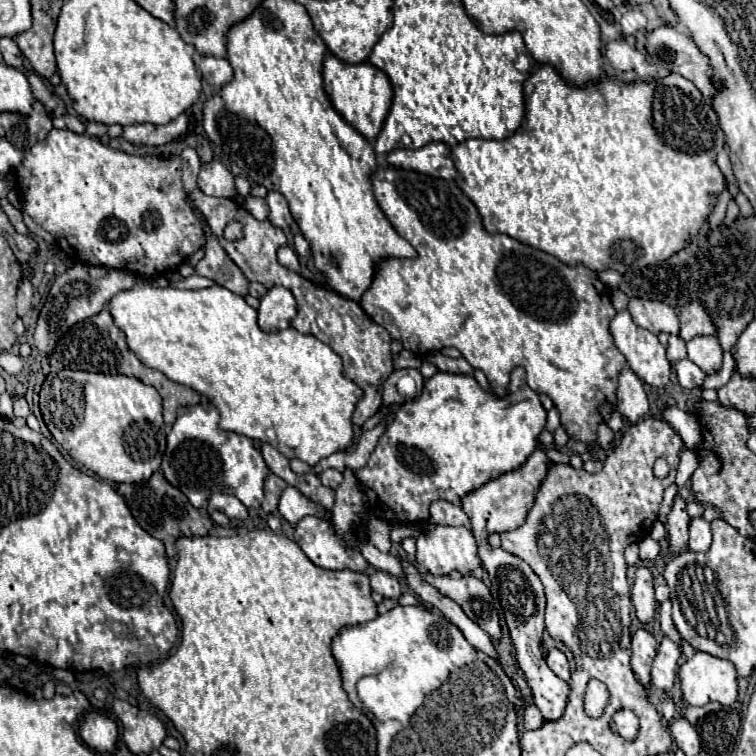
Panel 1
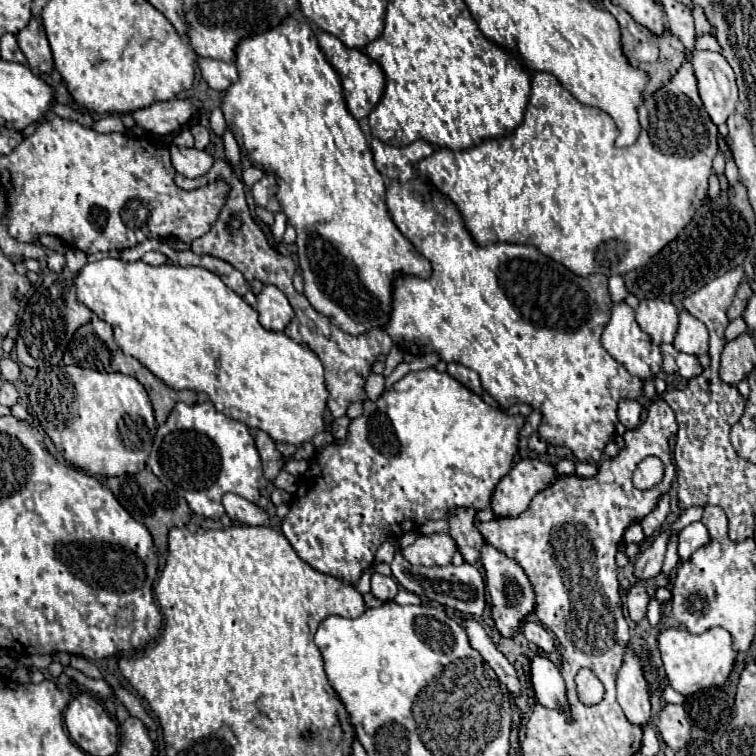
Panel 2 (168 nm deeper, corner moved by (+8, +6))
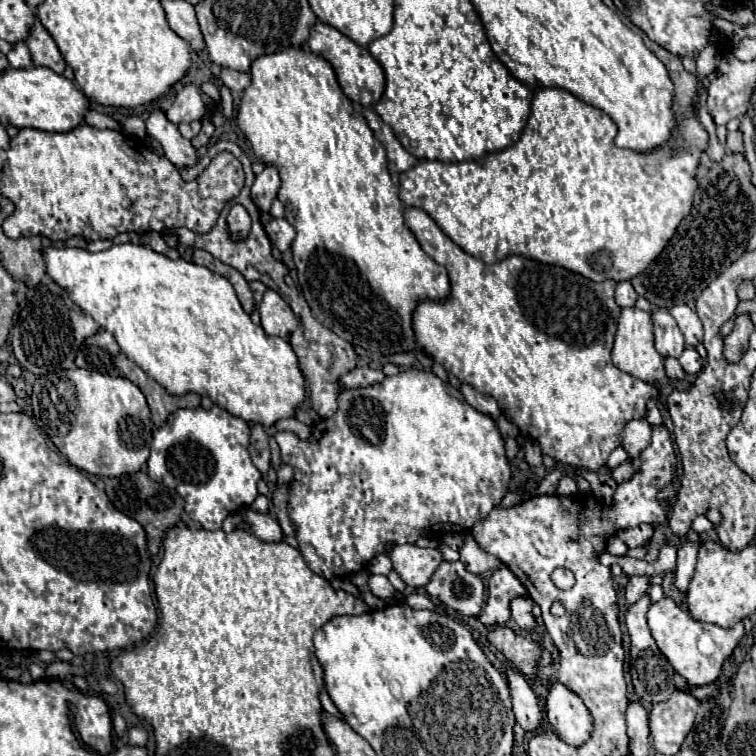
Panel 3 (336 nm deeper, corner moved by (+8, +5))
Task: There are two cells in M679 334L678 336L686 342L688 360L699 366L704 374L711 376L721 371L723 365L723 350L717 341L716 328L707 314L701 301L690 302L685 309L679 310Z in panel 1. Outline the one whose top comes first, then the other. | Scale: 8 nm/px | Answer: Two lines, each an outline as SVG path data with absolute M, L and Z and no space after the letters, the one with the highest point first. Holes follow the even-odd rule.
M701 301L690 302L685 309L679 310L678 317L680 324L678 336L686 343L696 336L716 334L715 325Z
M715 335L696 336L686 343L688 360L699 366L704 374L711 376L721 371L723 350Z

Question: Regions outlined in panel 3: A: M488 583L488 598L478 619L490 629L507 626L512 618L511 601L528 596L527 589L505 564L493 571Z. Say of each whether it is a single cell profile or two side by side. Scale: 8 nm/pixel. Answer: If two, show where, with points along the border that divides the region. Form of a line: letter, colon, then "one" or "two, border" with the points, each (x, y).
A: one

